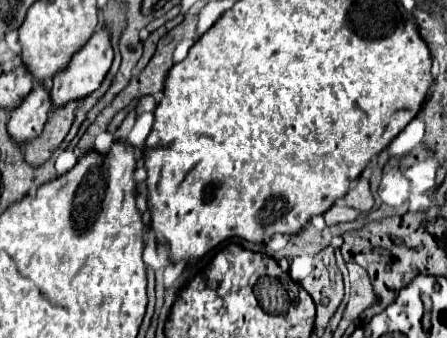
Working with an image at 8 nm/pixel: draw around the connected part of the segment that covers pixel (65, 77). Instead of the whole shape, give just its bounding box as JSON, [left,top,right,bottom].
[50,28,114,106]

